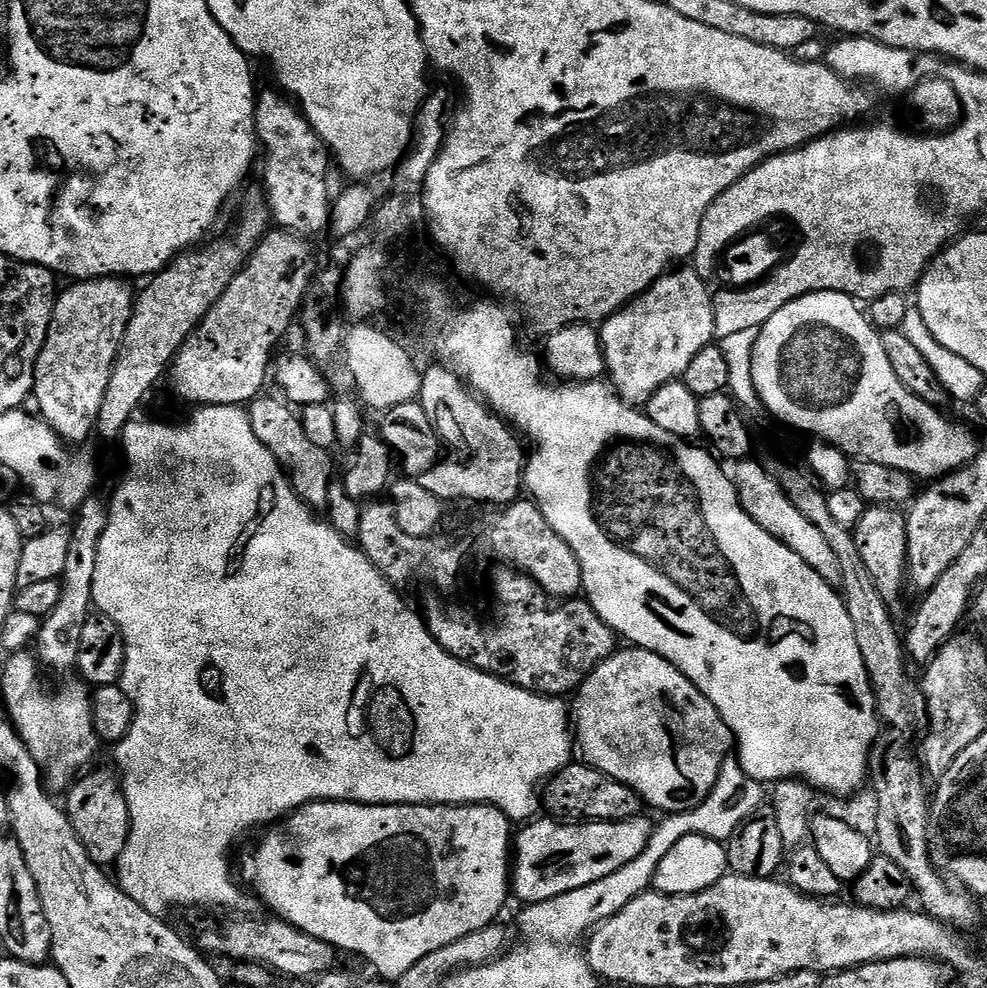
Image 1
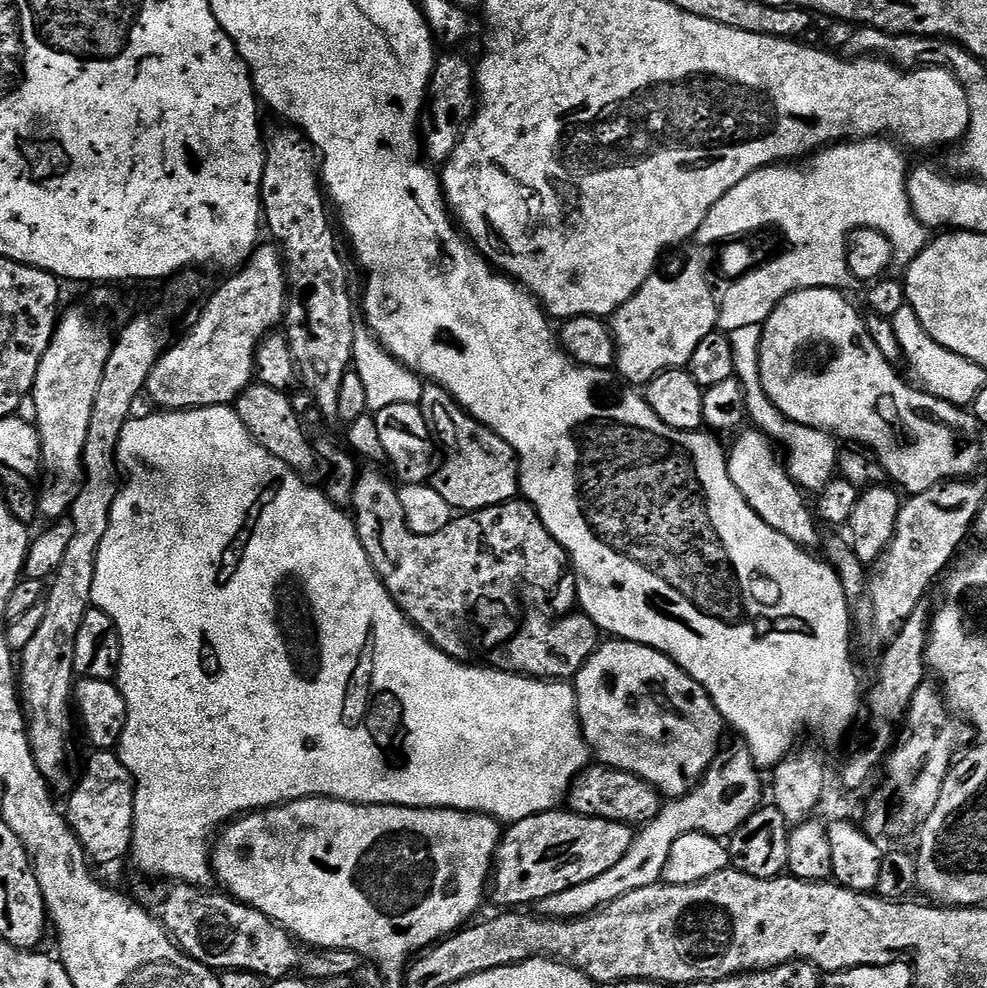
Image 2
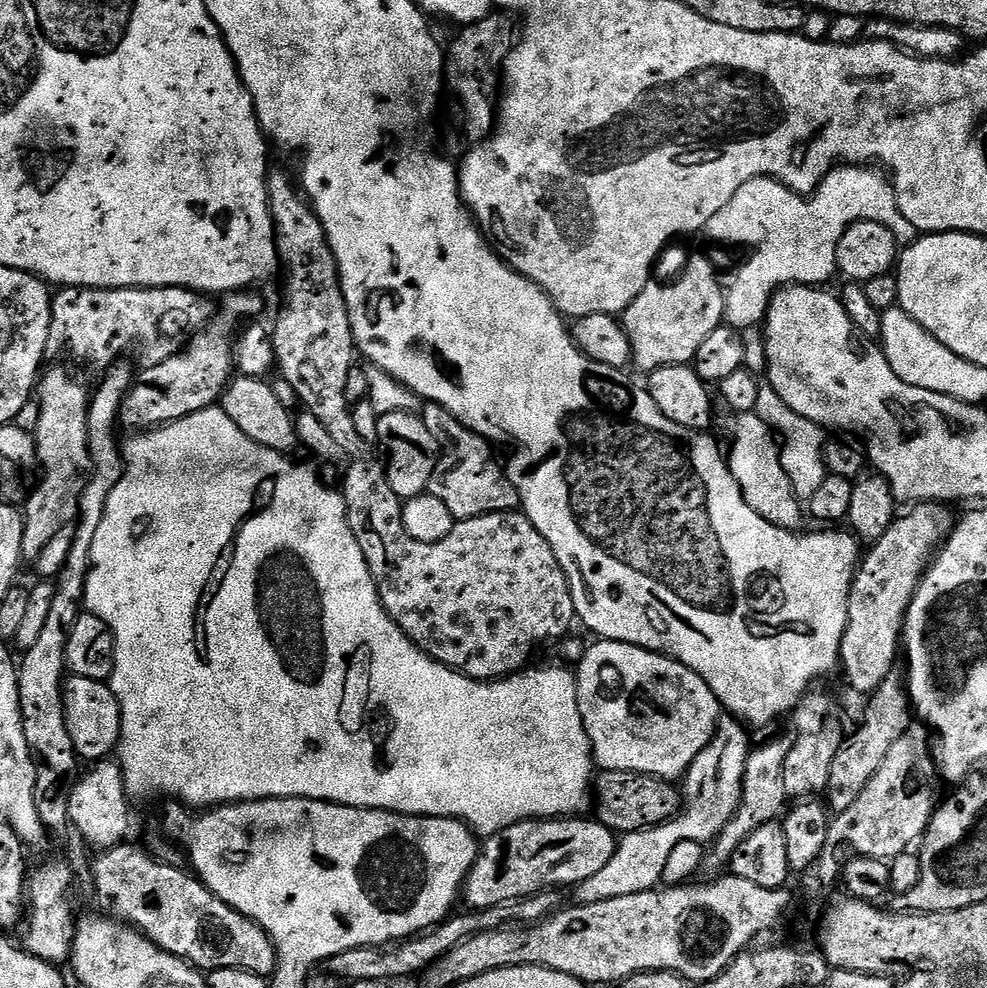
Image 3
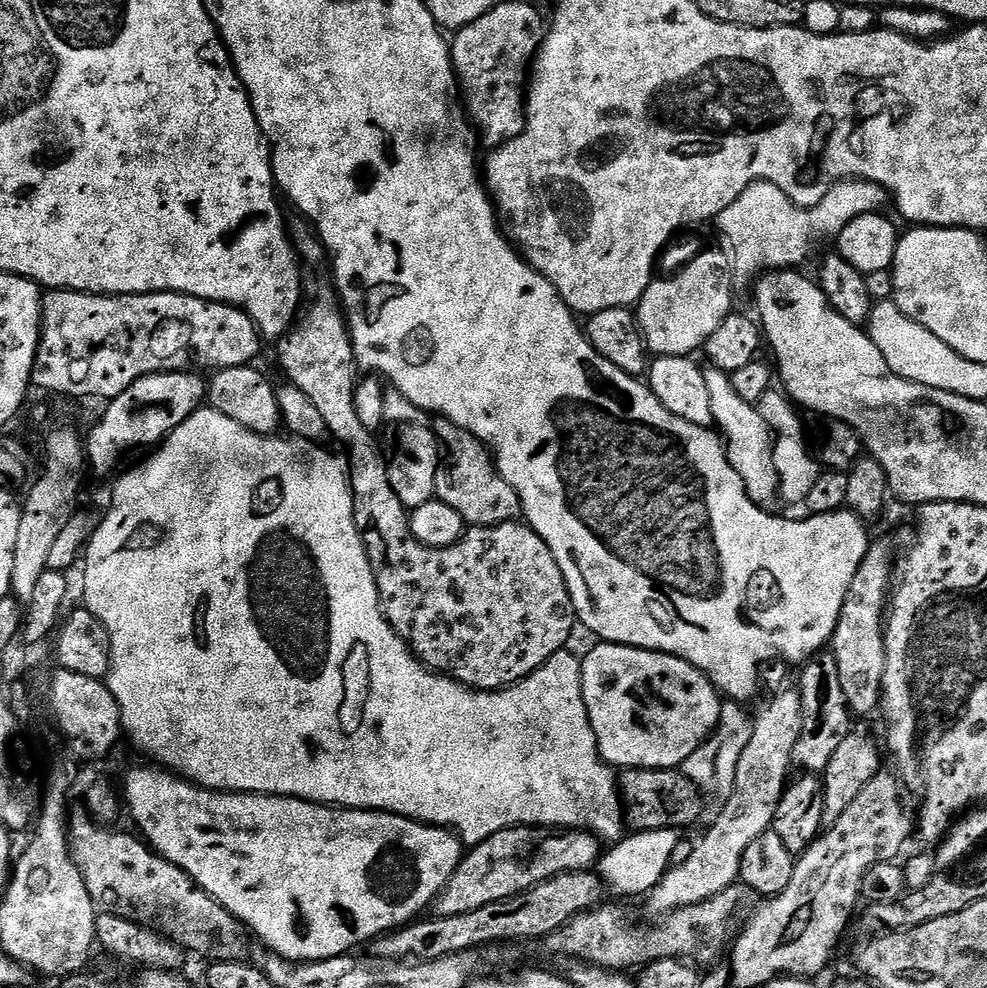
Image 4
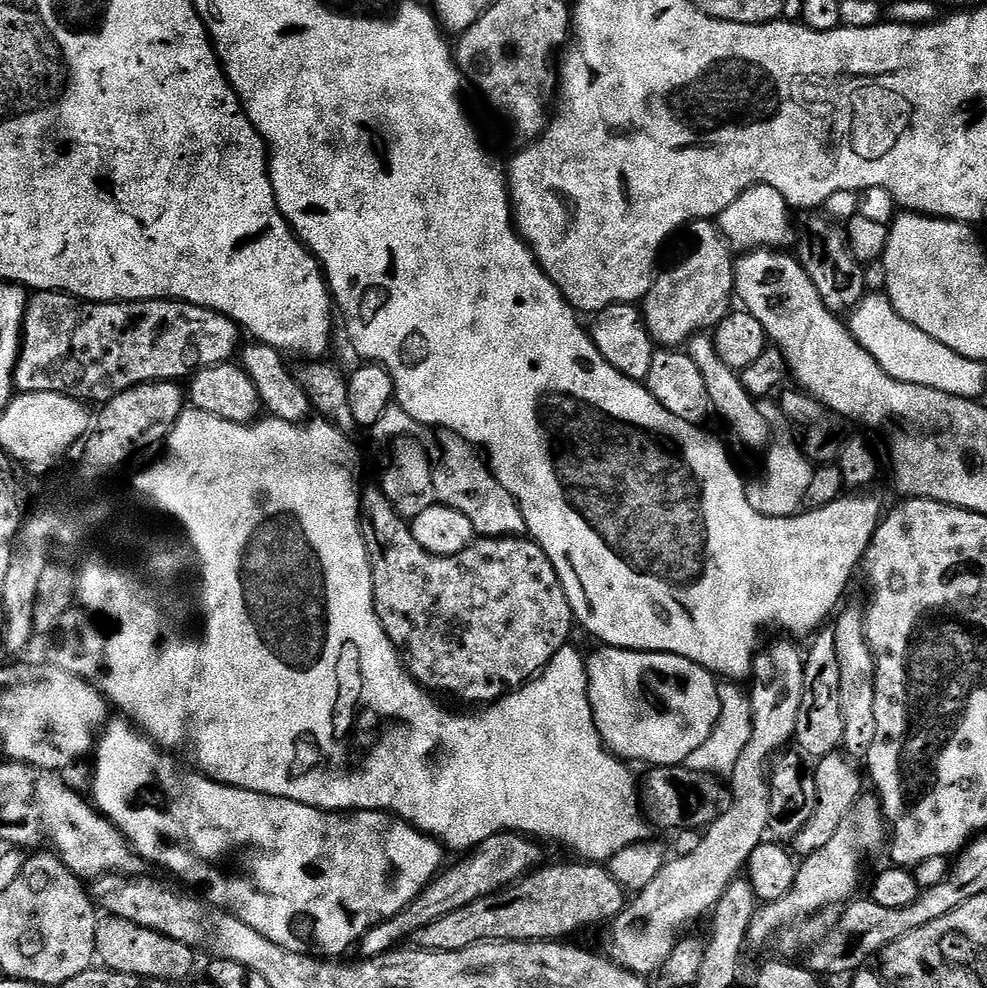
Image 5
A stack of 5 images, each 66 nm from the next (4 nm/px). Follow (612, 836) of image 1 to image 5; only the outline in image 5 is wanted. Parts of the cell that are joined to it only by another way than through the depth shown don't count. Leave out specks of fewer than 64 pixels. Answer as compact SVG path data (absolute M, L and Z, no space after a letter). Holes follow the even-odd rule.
M499 832L496 836L486 838L486 842L471 849L449 872L441 871L420 893L417 900L410 902L389 920L374 925L360 939L359 955L369 958L391 952L393 948L401 947L408 940L411 941L416 932L430 926L430 922L438 918L446 918L446 914L454 914L454 910L462 910L462 906L470 906L478 902L478 898L486 898L490 894L500 892L503 888L510 887L518 880L523 880L541 863L540 852L532 844L535 843L531 839L515 832Z

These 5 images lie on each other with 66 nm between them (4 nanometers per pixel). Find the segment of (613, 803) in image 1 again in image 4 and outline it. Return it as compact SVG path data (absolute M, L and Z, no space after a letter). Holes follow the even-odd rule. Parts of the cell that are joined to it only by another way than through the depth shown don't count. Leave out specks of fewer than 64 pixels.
M625 768L619 773L618 787L624 805L624 818L632 832L663 828L685 830L699 818L706 805L698 785L675 768Z

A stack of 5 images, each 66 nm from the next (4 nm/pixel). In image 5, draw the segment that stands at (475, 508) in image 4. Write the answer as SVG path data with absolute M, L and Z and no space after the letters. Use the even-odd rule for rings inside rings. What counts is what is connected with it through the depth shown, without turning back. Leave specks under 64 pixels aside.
M445 428L439 429L435 436L440 443L440 460L438 456L432 470L437 501L464 515L470 521L477 537L524 536L524 515L518 502L512 497L510 490L506 490L502 482L498 482L485 457L478 451L477 445Z

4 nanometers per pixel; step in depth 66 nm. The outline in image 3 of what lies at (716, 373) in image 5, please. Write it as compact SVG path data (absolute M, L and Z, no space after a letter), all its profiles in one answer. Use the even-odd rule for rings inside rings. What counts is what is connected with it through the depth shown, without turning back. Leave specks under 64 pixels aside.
M755 411L741 412L735 419L736 421L732 424L732 449L727 449L726 459L732 477L736 479L742 490L744 501L759 516L766 518L766 522L779 528L799 529L804 516L806 518L806 512L782 466L781 441L773 432L772 427L761 416L757 416Z

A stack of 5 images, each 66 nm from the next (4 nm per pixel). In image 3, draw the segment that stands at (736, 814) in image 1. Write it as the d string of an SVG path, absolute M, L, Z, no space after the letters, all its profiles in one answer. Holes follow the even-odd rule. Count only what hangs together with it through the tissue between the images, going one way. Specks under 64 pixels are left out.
M728 714L721 715L720 726L716 729L716 736L708 743L706 750L702 750L702 754L696 756L683 777L682 814L675 816L673 820L666 821L665 824L659 824L641 832L630 832L621 835L616 845L614 858L610 858L610 862L606 862L606 867L598 870L598 874L594 874L594 878L586 878L586 882L575 885L574 893L576 892L576 898L574 900L576 904L596 904L599 900L622 898L626 894L651 892L663 881L666 861L670 859L674 846L677 846L678 843L689 844L690 842L707 845L709 842L715 841L726 826L726 822L730 822L730 818L734 818L734 814L740 805L742 790L744 789L746 762L750 751L747 731L749 732L749 729L741 721Z

